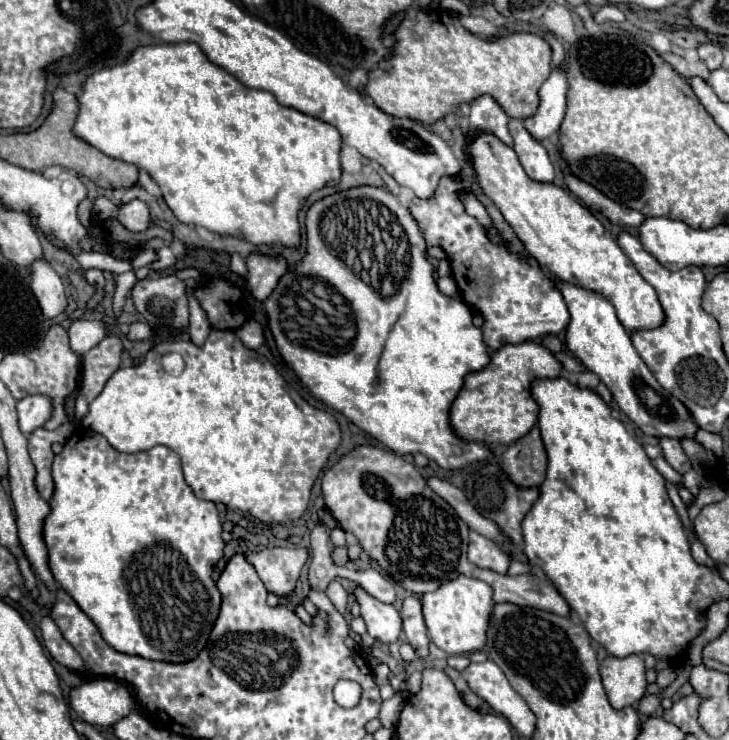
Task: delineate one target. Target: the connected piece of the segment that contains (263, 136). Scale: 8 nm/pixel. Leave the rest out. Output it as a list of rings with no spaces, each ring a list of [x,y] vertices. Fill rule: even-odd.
[[[177,42],[177,44],[151,44],[151,46],[139,46],[131,56],[111,68],[101,68],[87,76],[81,94],[77,96],[79,102],[79,114],[73,126],[73,134],[87,144],[95,146],[103,154],[135,164],[137,168],[143,168],[149,172],[149,176],[157,182],[157,186],[163,192],[165,204],[171,208],[171,212],[181,220],[183,224],[195,224],[203,226],[215,234],[235,234],[235,236],[245,236],[253,244],[285,244],[285,246],[299,246],[299,224],[297,224],[297,212],[303,206],[305,198],[323,188],[325,184],[335,184],[341,176],[341,166],[339,166],[339,150],[341,150],[341,136],[339,132],[309,114],[303,114],[295,108],[281,106],[277,98],[267,92],[267,90],[253,90],[241,84],[233,74],[225,72],[225,68],[213,64],[207,60],[207,56],[199,50],[197,44],[191,42]]]

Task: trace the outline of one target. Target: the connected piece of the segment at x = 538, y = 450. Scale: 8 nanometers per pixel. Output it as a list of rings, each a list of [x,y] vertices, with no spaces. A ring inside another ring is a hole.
[[[537,426],[505,450],[501,468],[517,486],[539,486],[545,480],[547,454]]]

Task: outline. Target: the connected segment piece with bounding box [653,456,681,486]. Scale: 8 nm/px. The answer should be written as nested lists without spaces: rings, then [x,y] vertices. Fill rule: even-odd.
[[[663,456],[655,458],[655,460],[653,460],[653,466],[655,466],[655,468],[657,468],[657,470],[659,470],[659,472],[669,480],[669,482],[673,482],[675,486],[677,486],[677,484],[681,484],[681,476],[679,476],[679,474],[677,474],[677,472],[675,472],[667,462],[665,462],[665,458],[663,458]]]

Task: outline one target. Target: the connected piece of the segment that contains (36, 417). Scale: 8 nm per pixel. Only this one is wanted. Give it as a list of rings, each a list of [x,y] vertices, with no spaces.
[[[27,396],[17,402],[19,414],[19,428],[25,434],[31,434],[35,428],[43,426],[45,420],[51,416],[51,400],[47,396]]]

